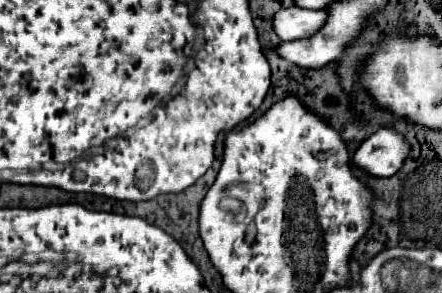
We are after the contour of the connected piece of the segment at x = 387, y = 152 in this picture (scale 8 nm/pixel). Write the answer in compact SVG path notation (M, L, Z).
M381 129L361 143L353 153L353 163L371 177L391 177L403 165L409 145L393 129Z

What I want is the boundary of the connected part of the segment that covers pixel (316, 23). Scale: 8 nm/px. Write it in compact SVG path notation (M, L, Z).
M287 7L273 15L273 31L283 41L297 37L309 37L313 29L319 29L325 21L325 11L309 11L301 7Z

